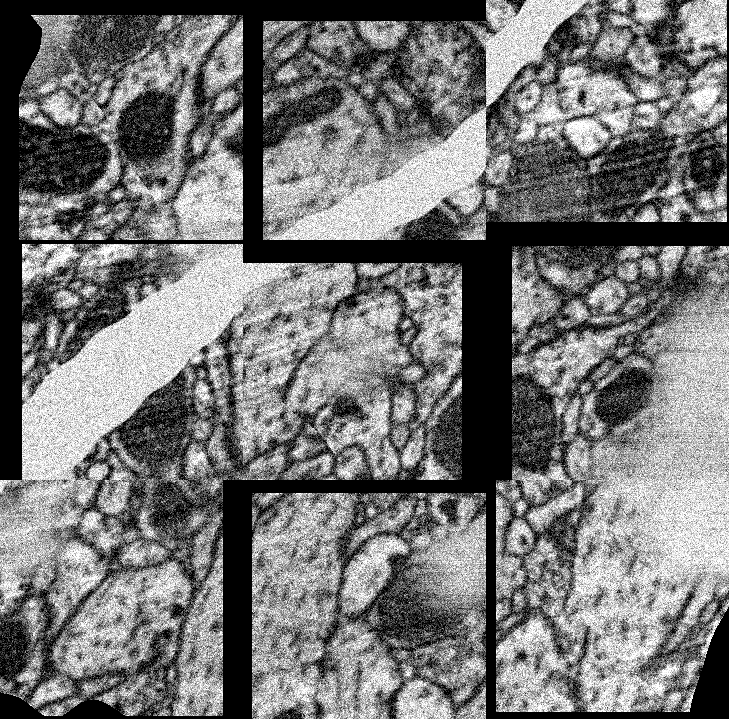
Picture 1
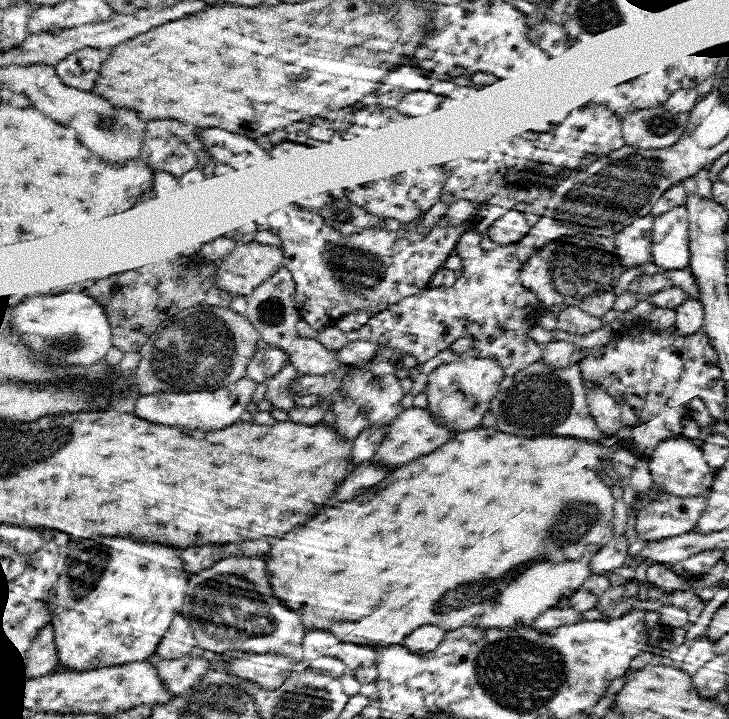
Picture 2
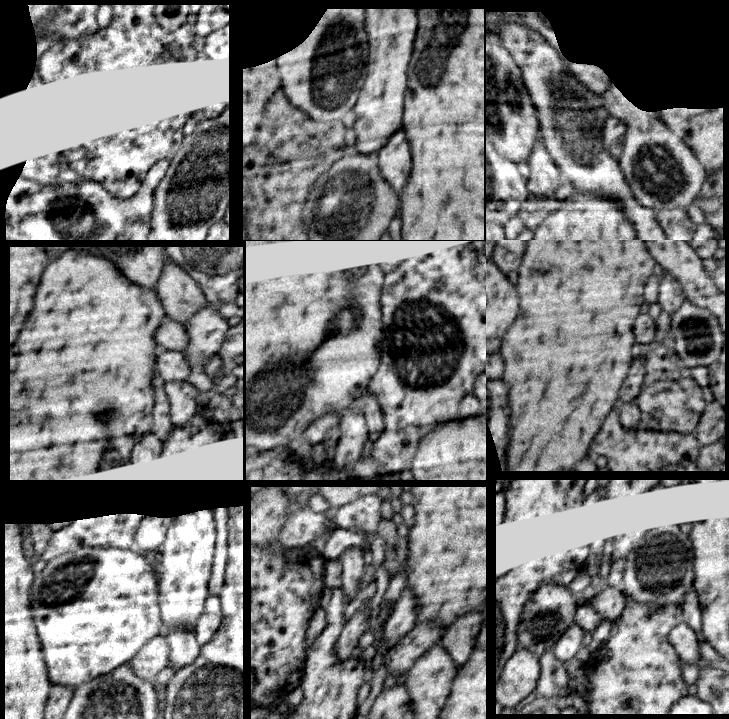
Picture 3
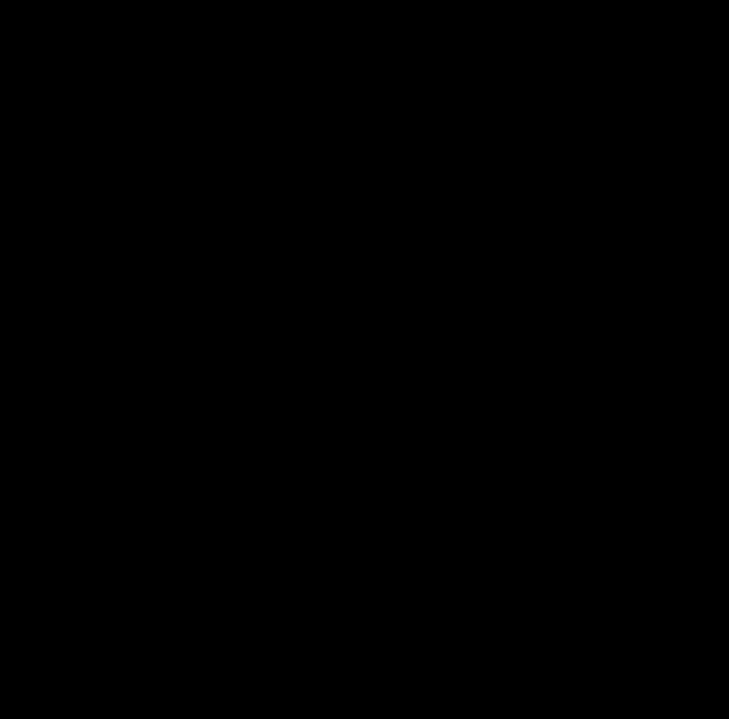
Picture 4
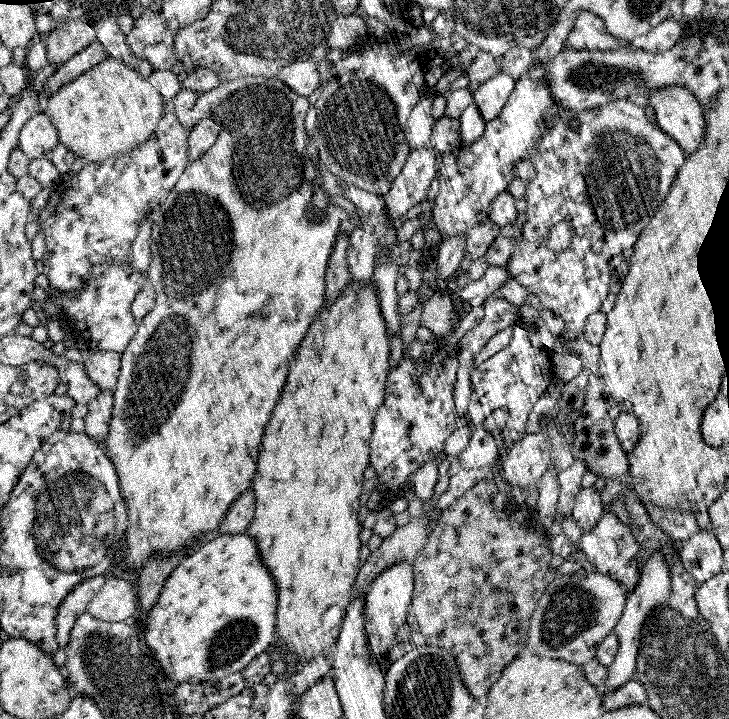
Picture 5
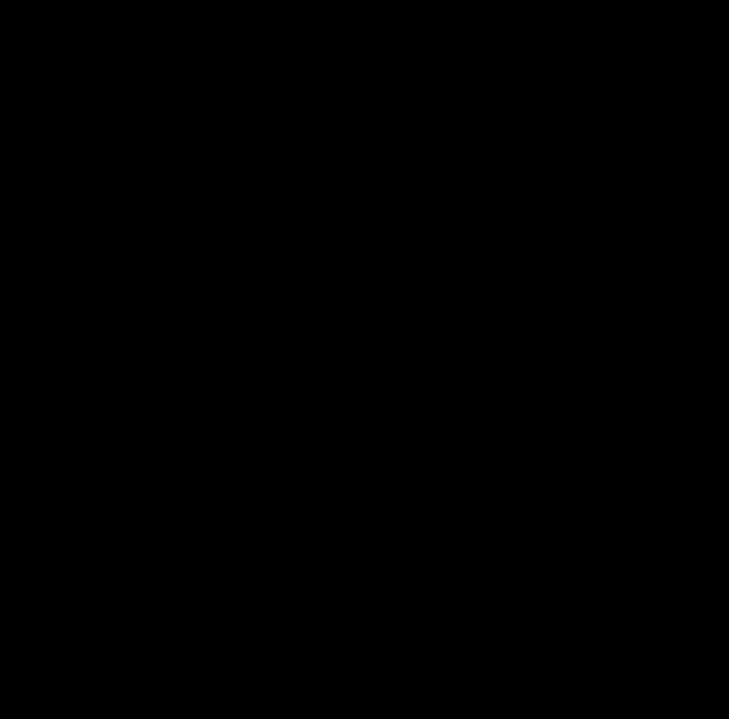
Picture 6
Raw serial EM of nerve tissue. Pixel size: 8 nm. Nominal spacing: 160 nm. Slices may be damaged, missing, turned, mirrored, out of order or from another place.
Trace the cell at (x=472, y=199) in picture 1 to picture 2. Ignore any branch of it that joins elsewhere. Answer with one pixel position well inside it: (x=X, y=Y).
(x=606, y=414)

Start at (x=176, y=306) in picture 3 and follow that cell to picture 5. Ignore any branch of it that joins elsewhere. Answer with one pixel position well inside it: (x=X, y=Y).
(x=98, y=416)

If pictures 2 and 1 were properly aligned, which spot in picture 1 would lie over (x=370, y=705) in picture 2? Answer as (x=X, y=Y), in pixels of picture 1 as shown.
(x=111, y=279)

